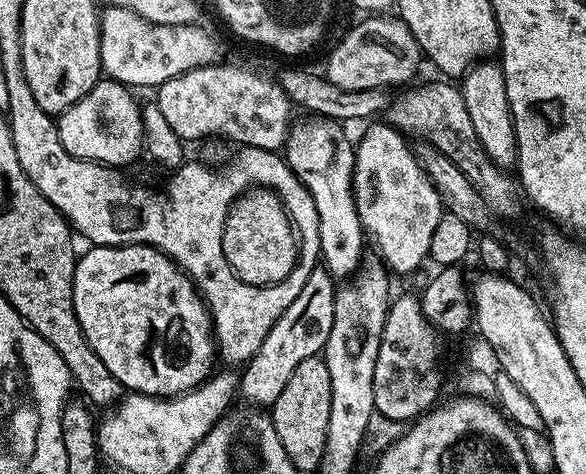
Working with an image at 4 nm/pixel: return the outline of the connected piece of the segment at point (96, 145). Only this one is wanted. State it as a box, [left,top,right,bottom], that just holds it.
[56,77,144,168]

